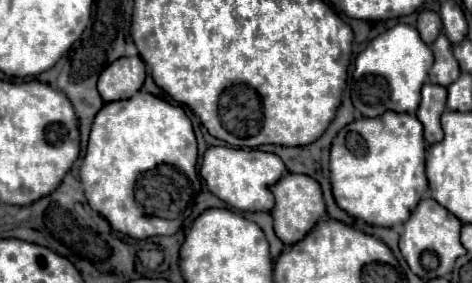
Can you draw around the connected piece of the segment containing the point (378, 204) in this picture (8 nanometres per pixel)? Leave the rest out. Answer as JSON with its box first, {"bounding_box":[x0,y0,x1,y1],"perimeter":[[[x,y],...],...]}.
{"bounding_box":[330,111,428,227],"perimeter":[[[386,111],[380,117],[360,117],[348,123],[344,131],[338,131],[334,137],[334,147],[330,151],[330,181],[338,207],[370,225],[392,227],[404,223],[428,189],[424,151],[423,126],[412,113]]]}

